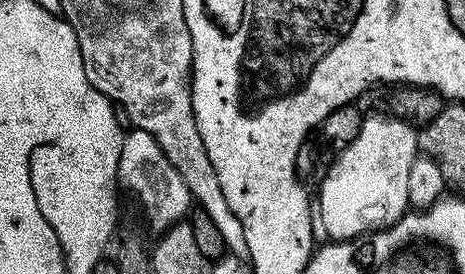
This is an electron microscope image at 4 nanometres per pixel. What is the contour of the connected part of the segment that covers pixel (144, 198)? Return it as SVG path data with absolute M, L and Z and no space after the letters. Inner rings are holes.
M131 129L123 137L116 175L123 191L126 189L138 194L138 202L155 232L169 230L174 223L183 221L192 209L188 184L180 180L180 172L172 168L160 144L156 144L156 140L148 132Z

